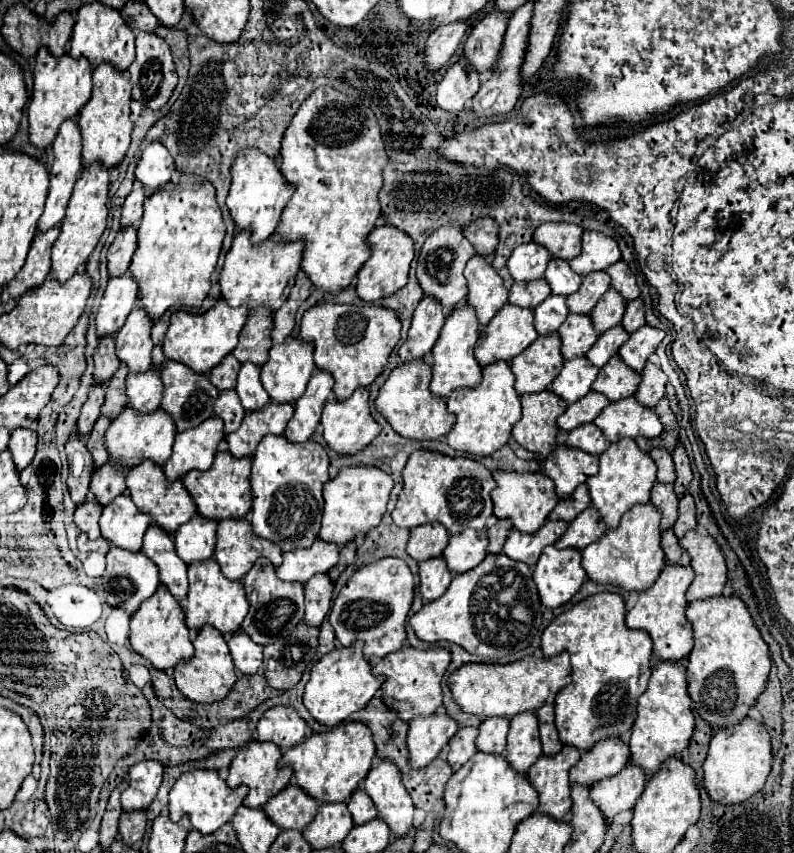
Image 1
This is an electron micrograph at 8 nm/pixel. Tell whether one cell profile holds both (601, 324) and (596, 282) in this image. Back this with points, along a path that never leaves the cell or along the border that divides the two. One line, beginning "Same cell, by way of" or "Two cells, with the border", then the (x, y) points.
Two cells, with the border (590, 315), (591, 311), (593, 310), (593, 307), (597, 305), (597, 303), (601, 300), (601, 297), (611, 287)

